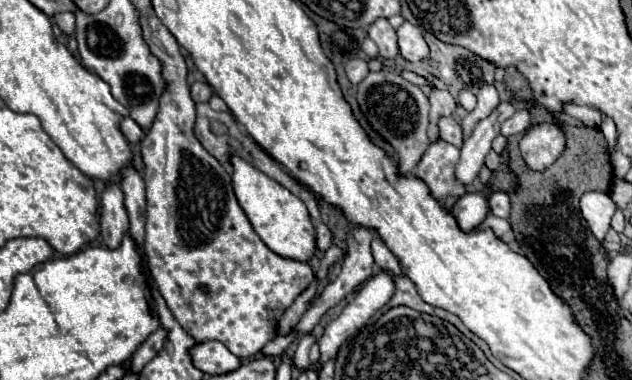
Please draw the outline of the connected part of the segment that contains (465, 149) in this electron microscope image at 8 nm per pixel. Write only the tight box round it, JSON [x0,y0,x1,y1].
[456,101,514,185]

